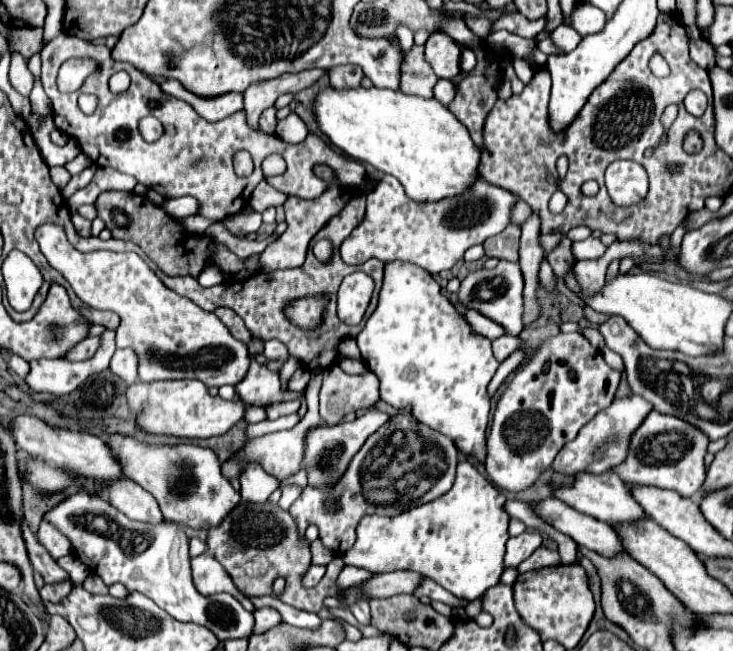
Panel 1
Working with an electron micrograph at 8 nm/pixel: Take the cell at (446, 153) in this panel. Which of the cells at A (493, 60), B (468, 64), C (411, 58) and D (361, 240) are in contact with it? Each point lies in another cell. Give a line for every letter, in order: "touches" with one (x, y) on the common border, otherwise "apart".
A: touches (463, 125)
B: apart
C: touches (414, 94)
D: touches (427, 202)

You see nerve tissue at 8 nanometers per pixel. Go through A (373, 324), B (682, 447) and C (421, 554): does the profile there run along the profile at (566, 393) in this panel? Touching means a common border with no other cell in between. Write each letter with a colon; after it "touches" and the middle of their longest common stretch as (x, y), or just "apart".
A: touches (486, 445)
B: apart
C: touches (493, 483)

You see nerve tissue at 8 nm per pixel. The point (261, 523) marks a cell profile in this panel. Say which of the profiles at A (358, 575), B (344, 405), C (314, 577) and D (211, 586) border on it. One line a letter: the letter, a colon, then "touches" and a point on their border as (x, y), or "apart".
A: touches (337, 578)
B: apart
C: touches (318, 582)
D: touches (227, 573)

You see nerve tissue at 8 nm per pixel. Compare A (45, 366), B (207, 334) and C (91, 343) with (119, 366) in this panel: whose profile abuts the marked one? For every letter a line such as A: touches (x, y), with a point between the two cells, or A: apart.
A: touches (111, 357)
B: touches (136, 358)
C: apart

